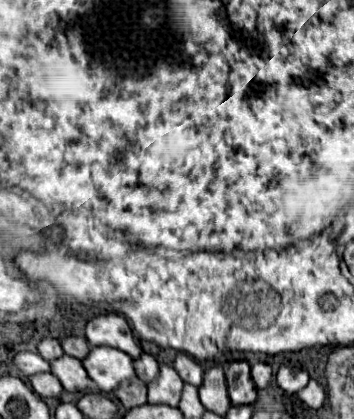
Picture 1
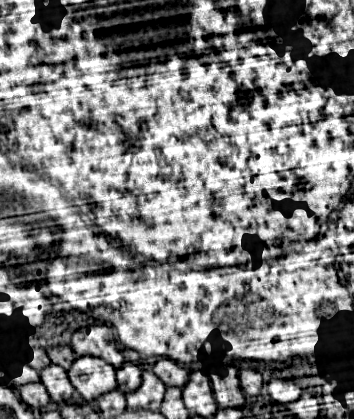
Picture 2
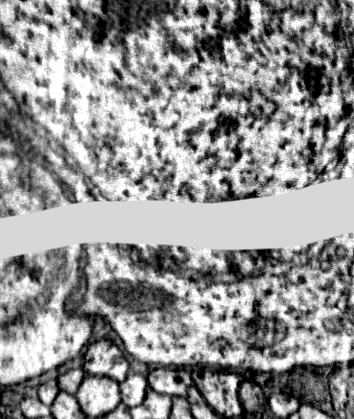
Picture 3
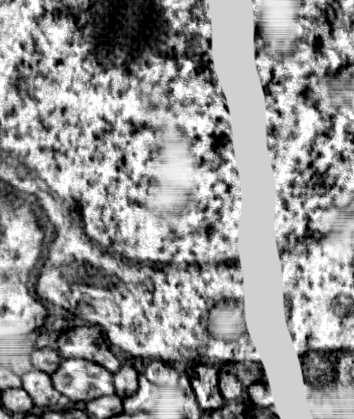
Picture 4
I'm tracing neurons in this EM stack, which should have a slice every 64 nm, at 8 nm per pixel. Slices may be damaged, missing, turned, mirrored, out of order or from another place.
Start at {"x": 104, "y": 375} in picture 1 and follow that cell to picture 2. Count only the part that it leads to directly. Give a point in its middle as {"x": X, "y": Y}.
{"x": 92, "y": 377}

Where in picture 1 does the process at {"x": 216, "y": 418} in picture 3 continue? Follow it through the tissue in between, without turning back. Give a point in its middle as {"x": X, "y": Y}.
{"x": 214, "y": 394}

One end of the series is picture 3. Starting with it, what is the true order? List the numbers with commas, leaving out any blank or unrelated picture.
3, 4, 2, 1

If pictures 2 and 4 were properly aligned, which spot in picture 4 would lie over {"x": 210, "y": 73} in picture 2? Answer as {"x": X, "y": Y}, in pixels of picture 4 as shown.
{"x": 191, "y": 76}

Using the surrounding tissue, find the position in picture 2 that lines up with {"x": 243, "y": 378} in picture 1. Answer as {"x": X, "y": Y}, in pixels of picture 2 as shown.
{"x": 230, "y": 382}

